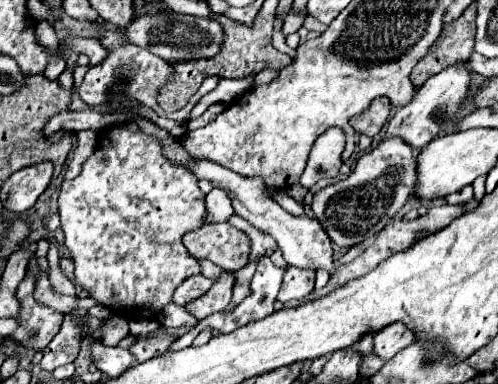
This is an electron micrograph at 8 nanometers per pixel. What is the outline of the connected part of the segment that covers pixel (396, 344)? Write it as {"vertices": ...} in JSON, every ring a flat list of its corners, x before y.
{"vertices":[[391,324,373,336,373,352,387,362,413,342,415,336,411,330,407,330,403,324]]}

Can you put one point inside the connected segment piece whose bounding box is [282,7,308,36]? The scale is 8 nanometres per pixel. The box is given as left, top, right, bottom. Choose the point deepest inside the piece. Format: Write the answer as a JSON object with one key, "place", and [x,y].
{"place":[294,20]}

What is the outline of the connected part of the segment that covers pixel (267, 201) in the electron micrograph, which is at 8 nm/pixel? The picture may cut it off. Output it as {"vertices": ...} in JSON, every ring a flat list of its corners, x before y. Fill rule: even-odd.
{"vertices":[[133,116,133,122,149,136,157,136,157,140,161,140,163,144,163,156,169,158,169,162,173,164,179,164,179,166,185,166,189,172,193,172,193,176,197,180,209,180,215,188,221,188,229,194,231,198,231,204,235,208,235,214,239,214,241,218,245,218,249,224,253,224,255,228,259,228,261,232,267,232,271,234,281,252,283,252,283,258,289,266,299,266,299,268,313,268,317,270,319,266,321,268,327,268,329,274,335,272,333,268,333,250,331,250,331,240,329,236,325,234,325,230,321,228,319,220,315,218,307,218,307,216,291,216,289,212,285,212,265,190,265,184,261,182,261,178,243,178,238,182,236,173,211,162,211,160,201,160,201,158,191,158,189,152,185,152,185,148,181,146,179,140,175,140,167,130,159,128,157,124,153,124,151,120,145,120,145,118,139,118,139,116]]}

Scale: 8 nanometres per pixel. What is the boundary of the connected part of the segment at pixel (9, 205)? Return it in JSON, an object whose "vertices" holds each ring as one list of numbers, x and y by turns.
{"vertices":[[41,162,41,164,33,164,17,170,1,186,3,208,13,212,29,210,37,202,39,194,49,186,51,178,53,178,51,162]]}

